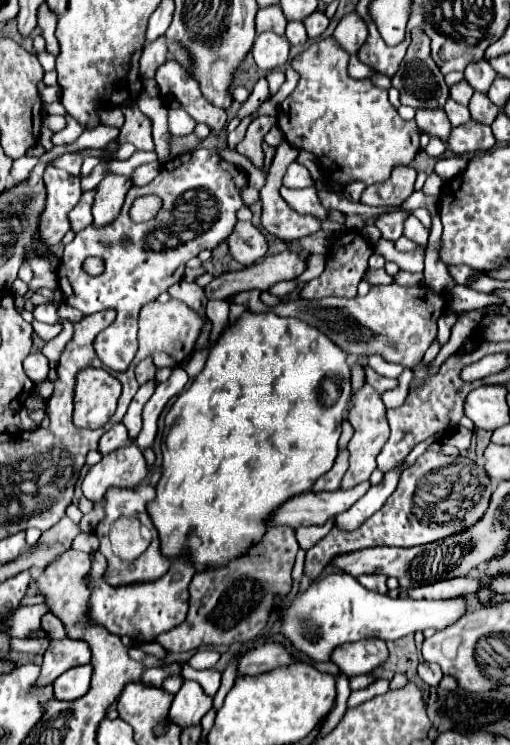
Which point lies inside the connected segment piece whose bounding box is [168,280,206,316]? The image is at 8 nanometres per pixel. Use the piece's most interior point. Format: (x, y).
(192, 294)

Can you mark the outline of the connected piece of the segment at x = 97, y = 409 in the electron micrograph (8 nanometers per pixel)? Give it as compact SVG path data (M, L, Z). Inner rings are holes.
M84 368L76 377L74 424L78 428L100 428L116 412L122 384L104 368Z

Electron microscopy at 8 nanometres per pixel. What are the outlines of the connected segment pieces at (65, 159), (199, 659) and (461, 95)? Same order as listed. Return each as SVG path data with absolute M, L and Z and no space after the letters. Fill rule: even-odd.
M66 153L58 160L54 160L56 168L62 168L72 176L80 176L82 163L83 158L75 153Z
M206 648L206 650L196 650L188 662L196 670L206 670L206 668L212 668L218 660L220 660L220 652Z
M460 80L458 84L450 86L450 98L454 98L456 102L460 102L464 106L468 106L472 94L474 94L474 90L472 90L472 86L466 80Z

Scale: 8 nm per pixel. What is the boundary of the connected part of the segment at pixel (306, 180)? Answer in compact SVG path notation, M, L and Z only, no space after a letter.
M290 164L288 172L284 176L284 186L286 188L306 188L315 186L316 181L310 178L310 172L302 164Z

